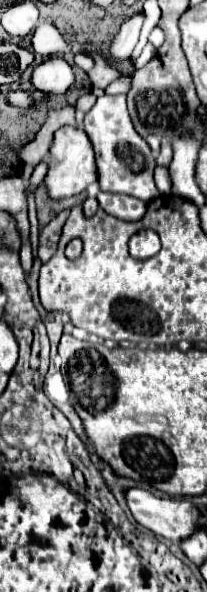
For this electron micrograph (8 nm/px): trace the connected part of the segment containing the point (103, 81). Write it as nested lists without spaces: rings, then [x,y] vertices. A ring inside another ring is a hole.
[[[95,55],[93,59],[95,59],[95,67],[87,73],[91,85],[94,88],[105,89],[108,84],[115,80],[115,77],[119,77],[119,75],[117,75],[119,71],[117,71],[115,67],[109,67],[109,65],[103,61],[103,57],[99,57],[99,55]]]

